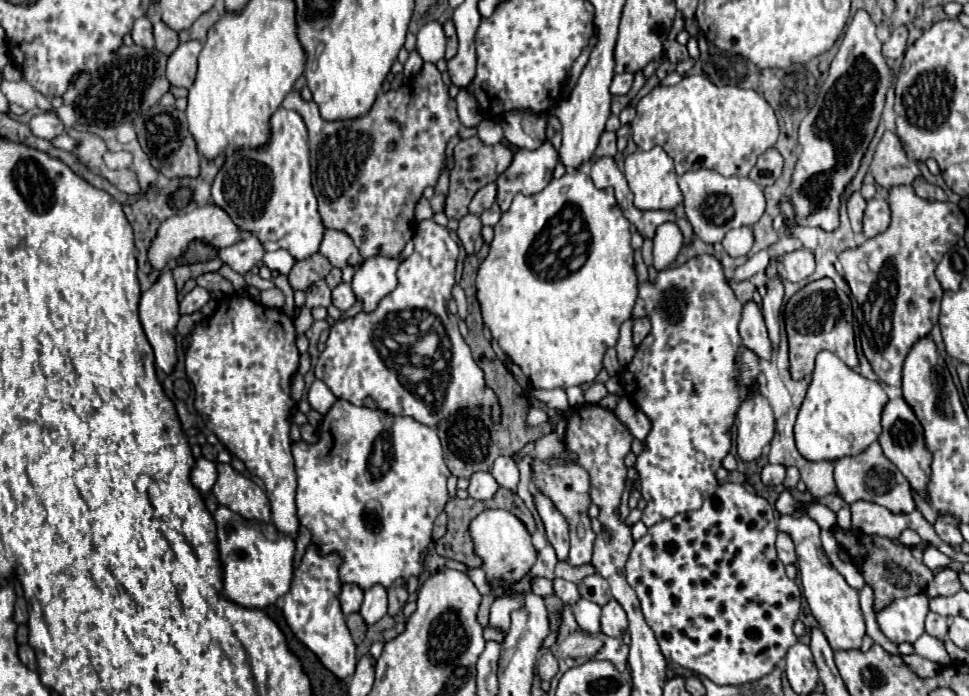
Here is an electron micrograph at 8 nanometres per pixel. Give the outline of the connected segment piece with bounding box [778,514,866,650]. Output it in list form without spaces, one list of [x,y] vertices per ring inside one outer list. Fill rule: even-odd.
[[[806,514],[780,516],[778,530],[784,530],[786,534],[790,534],[790,538],[796,546],[798,570],[800,570],[802,590],[804,590],[806,602],[808,602],[812,616],[816,618],[820,630],[828,638],[832,650],[856,650],[856,648],[860,648],[862,638],[866,634],[866,626],[864,626],[864,614],[860,610],[858,590],[848,586],[844,576],[828,560],[828,556],[822,548],[822,542],[820,542],[820,526],[812,518],[808,518]]]

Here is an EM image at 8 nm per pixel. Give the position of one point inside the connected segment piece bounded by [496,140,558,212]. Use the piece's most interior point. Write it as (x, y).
(531, 170)

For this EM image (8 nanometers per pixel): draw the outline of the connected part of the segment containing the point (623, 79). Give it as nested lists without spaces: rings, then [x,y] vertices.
[[[626,72],[626,74],[618,74],[618,76],[612,78],[610,92],[612,92],[612,94],[626,94],[626,92],[630,90],[632,82],[634,82],[634,74],[630,74],[630,72]]]

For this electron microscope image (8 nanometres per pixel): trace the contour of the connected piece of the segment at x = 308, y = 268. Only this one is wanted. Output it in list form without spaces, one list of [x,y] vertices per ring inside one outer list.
[[[316,252],[304,260],[296,260],[296,264],[290,270],[290,286],[294,290],[306,290],[312,282],[326,278],[330,270],[332,264],[320,252]]]

